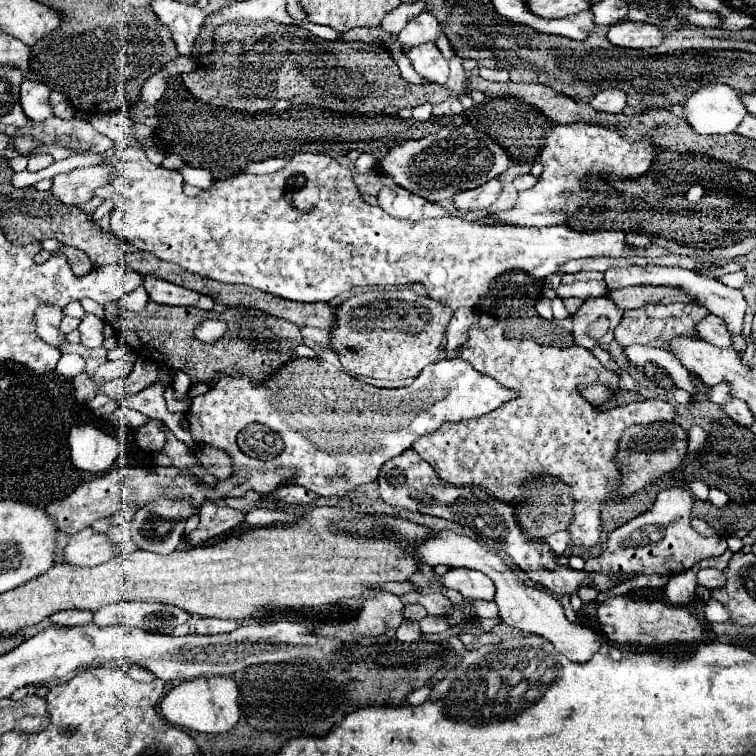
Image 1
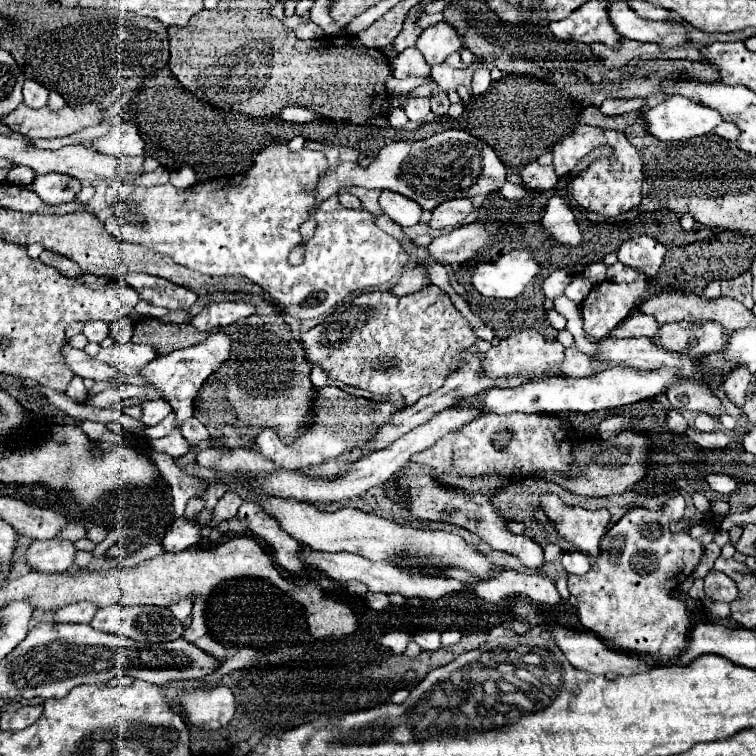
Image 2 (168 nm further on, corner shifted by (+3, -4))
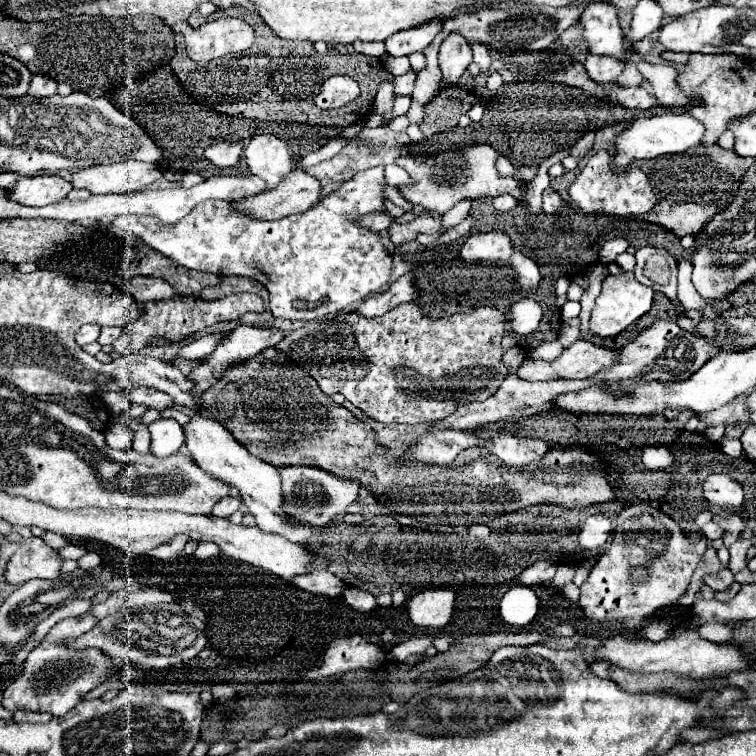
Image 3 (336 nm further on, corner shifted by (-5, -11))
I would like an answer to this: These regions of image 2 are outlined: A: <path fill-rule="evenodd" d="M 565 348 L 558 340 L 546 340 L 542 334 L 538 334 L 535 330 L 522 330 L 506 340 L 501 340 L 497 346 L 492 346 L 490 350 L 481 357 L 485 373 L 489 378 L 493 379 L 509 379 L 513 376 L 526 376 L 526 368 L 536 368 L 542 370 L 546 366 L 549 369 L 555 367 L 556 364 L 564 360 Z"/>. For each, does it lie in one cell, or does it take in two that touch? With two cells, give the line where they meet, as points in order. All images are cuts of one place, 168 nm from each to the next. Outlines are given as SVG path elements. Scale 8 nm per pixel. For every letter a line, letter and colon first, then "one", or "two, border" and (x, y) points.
A: one

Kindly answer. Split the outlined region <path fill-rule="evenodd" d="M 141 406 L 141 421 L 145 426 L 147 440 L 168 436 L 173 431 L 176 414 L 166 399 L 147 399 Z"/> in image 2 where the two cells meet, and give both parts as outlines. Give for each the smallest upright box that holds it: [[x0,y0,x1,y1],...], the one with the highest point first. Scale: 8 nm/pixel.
[[141,398,173,427],[145,411,176,440]]

